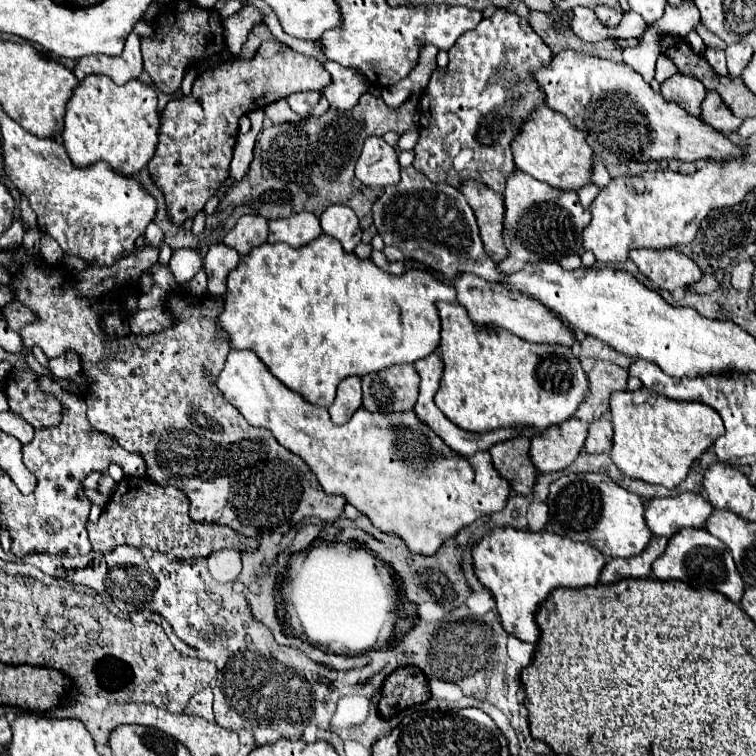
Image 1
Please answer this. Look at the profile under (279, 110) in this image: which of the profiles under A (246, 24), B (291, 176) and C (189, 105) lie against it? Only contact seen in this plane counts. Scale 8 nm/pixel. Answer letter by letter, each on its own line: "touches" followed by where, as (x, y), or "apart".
A: apart
B: touches (290, 122)
C: touches (273, 102)

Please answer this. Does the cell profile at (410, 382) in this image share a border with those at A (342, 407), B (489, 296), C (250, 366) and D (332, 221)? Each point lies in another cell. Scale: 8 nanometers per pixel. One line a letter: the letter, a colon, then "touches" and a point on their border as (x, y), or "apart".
A: touches (362, 391)
B: apart
C: touches (372, 410)
D: apart

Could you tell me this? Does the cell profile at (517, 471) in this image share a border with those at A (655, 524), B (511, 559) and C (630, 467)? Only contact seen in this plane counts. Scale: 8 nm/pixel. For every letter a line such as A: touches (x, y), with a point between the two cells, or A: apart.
A: apart
B: apart
C: apart

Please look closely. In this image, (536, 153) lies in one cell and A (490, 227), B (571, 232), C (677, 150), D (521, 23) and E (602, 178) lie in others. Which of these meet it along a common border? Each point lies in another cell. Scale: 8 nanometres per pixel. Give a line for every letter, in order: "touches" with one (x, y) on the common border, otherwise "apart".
A: apart
B: touches (543, 181)
C: touches (575, 126)
D: touches (518, 132)
E: touches (591, 169)

